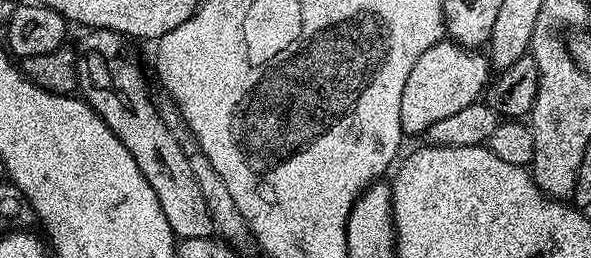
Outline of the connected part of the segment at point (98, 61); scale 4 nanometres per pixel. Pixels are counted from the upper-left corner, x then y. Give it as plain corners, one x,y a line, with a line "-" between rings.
96,30
89,36
92,37
84,45
79,45
76,61
83,99
104,119
106,126
110,126
118,142
130,150
130,158
138,162
142,178
146,178
150,190
158,194
158,206
162,206
172,233
180,240
211,237
214,229
210,212
194,180
194,170
190,170
189,157
160,116
157,101
148,97
148,84
139,66
130,57
123,56
125,41
119,32

